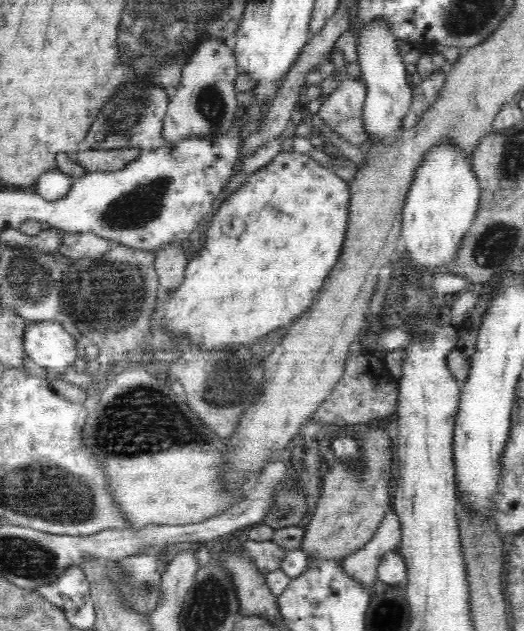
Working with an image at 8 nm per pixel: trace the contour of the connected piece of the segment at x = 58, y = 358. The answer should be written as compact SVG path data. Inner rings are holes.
M57 321L26 324L23 337L25 354L40 367L62 373L78 359L78 342Z

